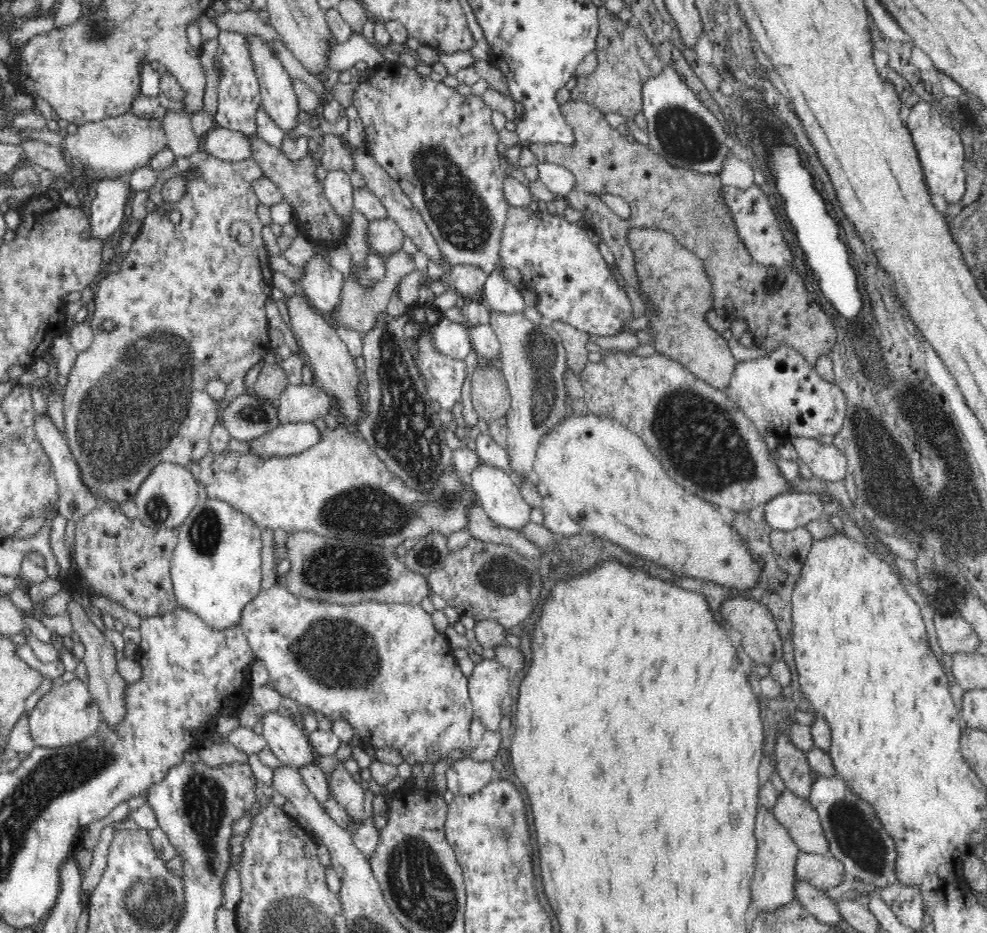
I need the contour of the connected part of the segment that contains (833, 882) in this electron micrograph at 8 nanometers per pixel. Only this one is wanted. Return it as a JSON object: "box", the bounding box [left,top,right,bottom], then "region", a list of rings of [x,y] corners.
{"box":[795,852,846,891],"region":[[[799,852],[795,862],[795,879],[827,891],[846,880],[843,863],[831,854],[816,855]]]}

